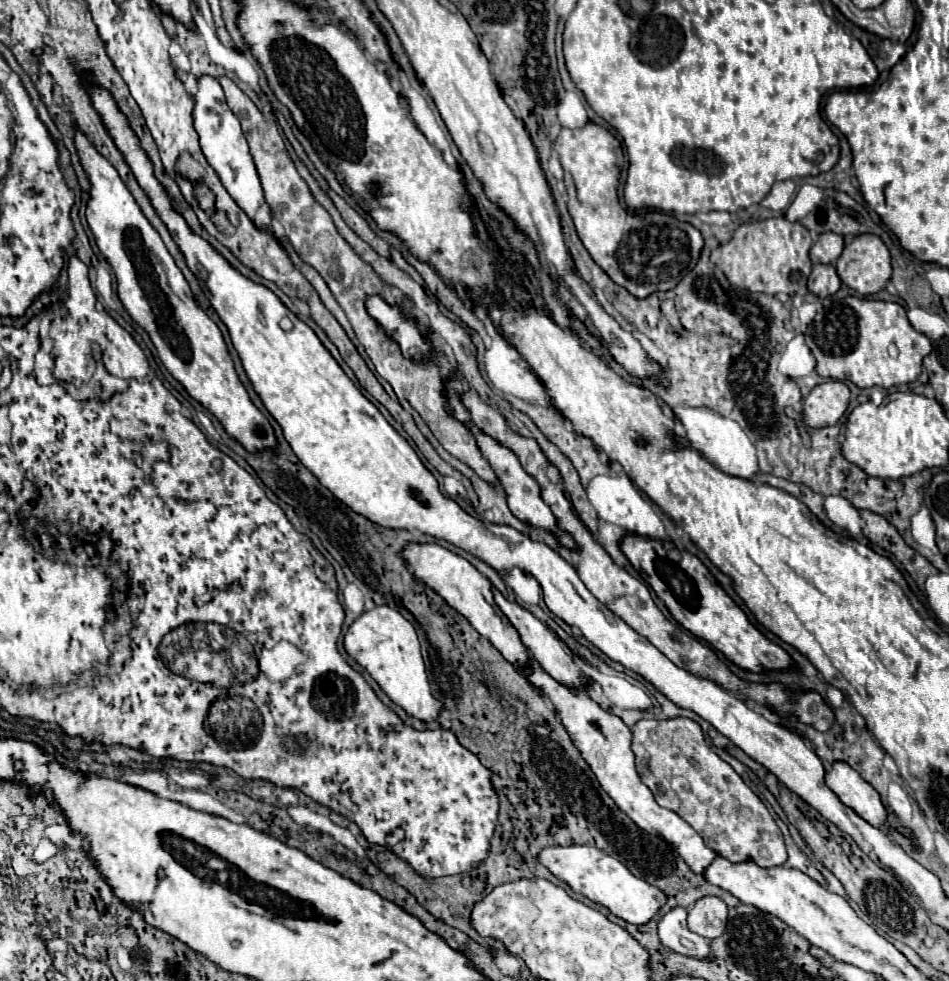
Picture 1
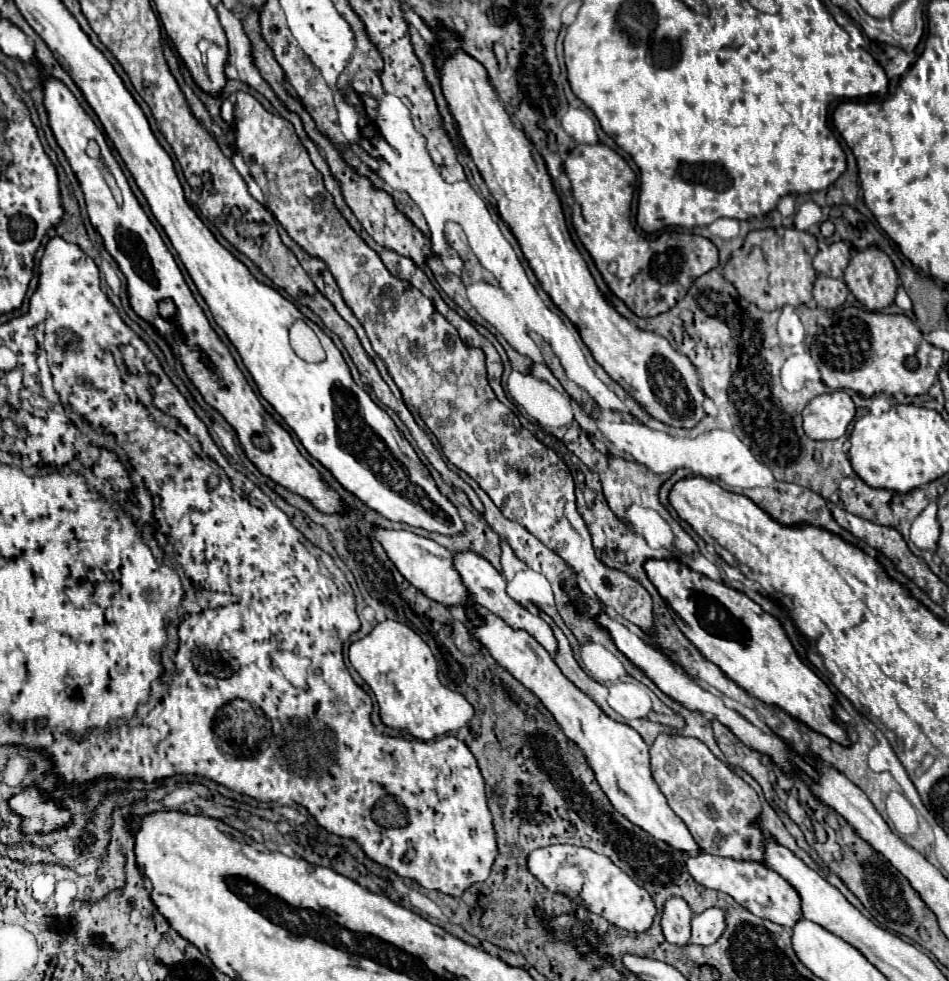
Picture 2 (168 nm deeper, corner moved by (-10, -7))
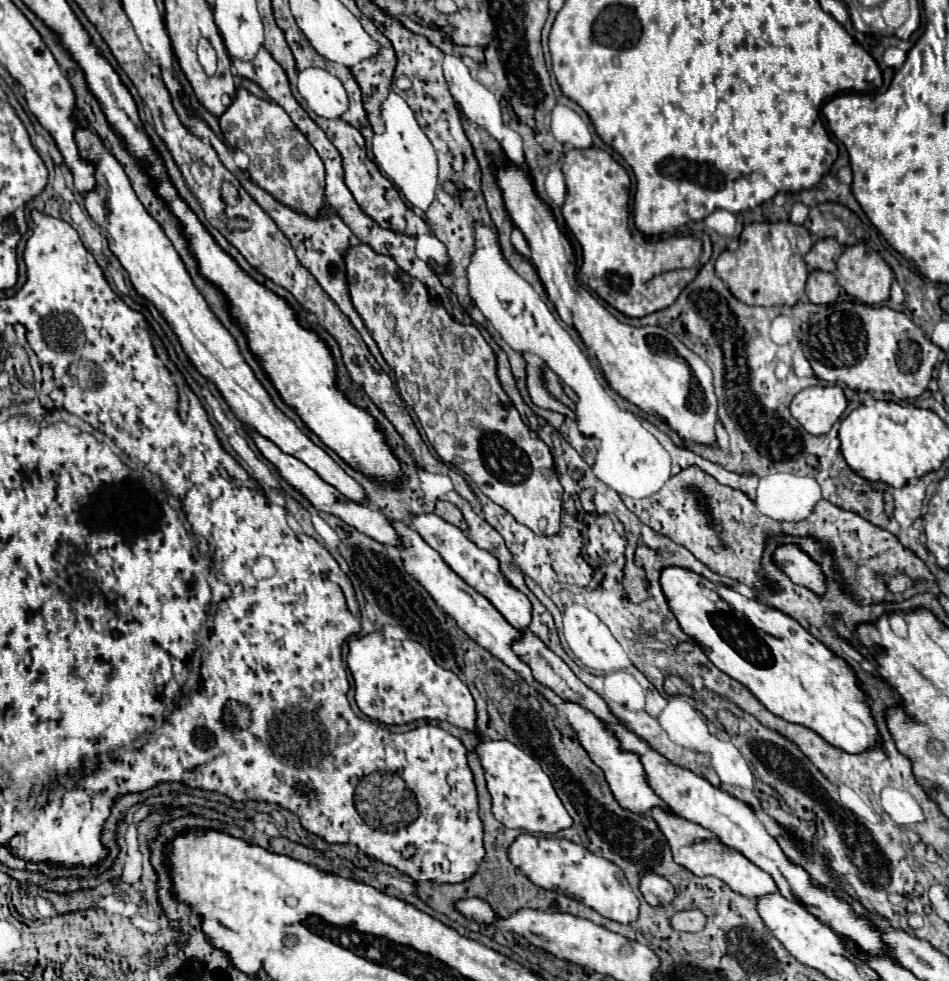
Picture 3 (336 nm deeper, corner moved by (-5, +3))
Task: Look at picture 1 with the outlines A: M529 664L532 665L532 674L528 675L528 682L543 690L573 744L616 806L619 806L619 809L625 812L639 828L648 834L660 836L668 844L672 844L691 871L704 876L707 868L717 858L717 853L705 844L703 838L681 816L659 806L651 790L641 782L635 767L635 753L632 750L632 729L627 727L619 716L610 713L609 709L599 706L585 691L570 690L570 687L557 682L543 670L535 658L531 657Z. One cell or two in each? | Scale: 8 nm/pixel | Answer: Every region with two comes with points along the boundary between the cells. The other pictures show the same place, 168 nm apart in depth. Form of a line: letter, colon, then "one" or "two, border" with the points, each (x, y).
A: one

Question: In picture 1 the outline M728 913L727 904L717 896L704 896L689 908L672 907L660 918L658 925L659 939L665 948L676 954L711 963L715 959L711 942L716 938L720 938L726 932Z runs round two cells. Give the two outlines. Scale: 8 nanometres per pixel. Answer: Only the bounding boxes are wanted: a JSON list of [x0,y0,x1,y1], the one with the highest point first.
[[687,896,728,942],[659,907,715,963]]

